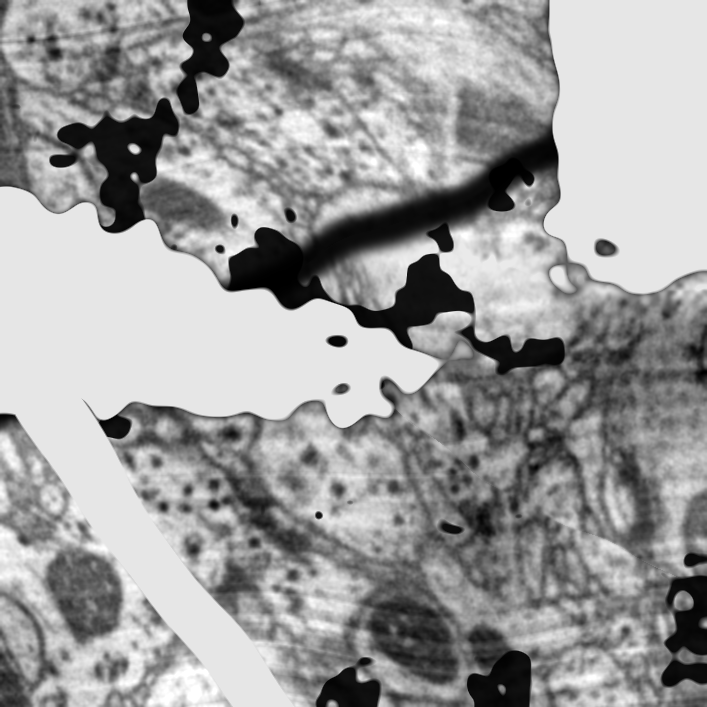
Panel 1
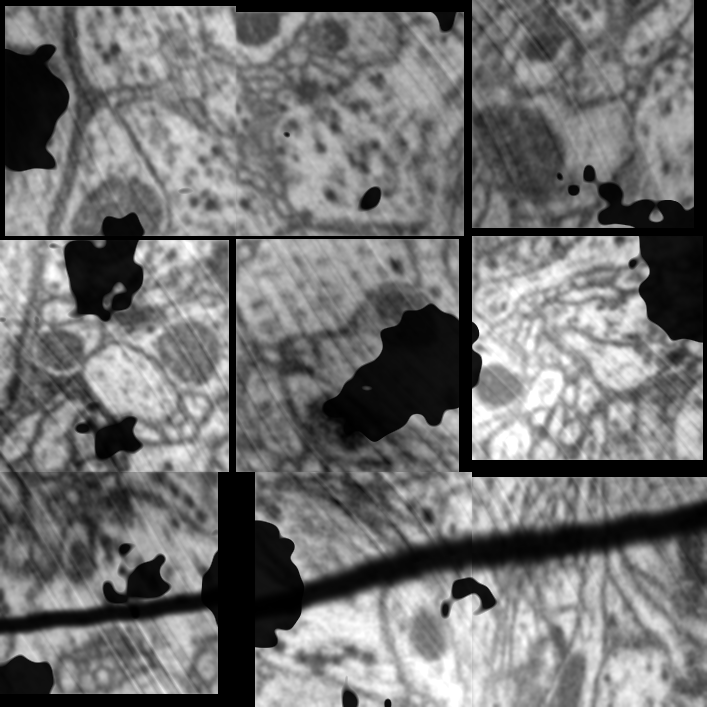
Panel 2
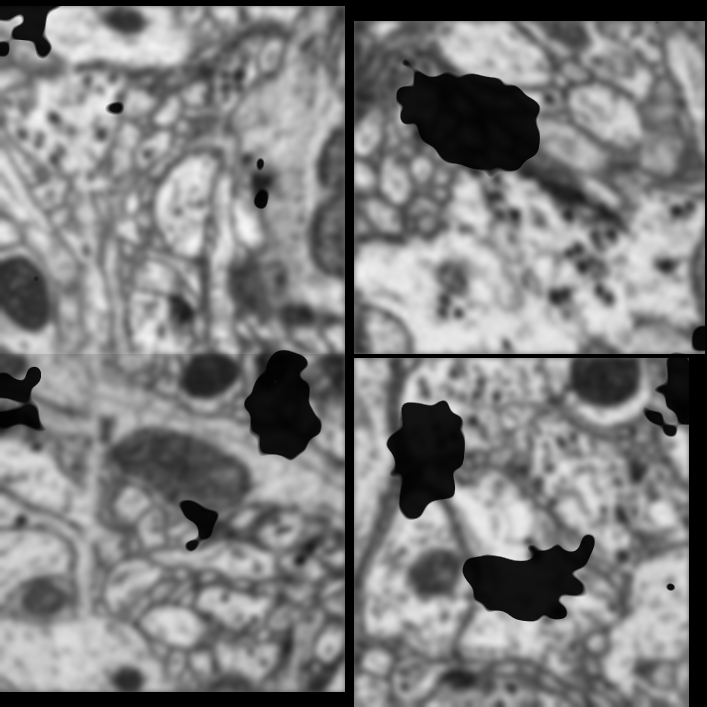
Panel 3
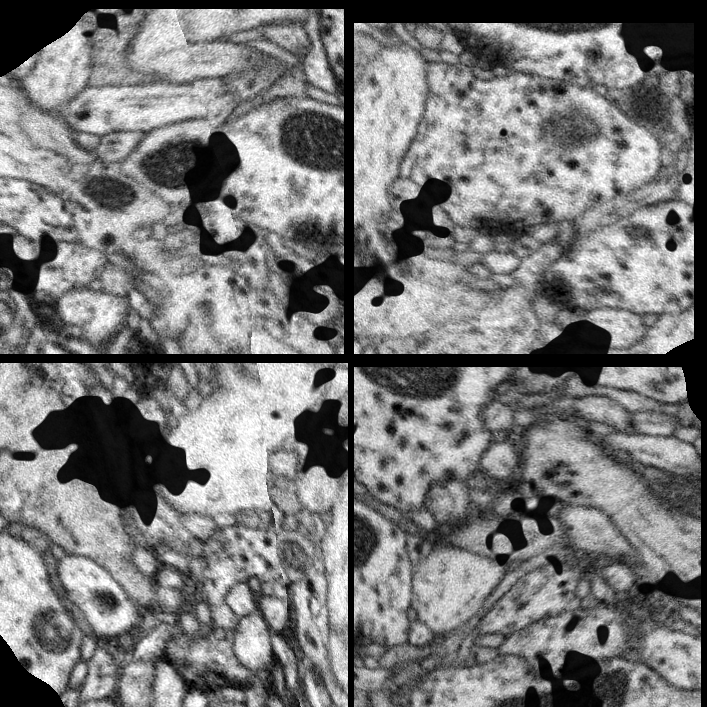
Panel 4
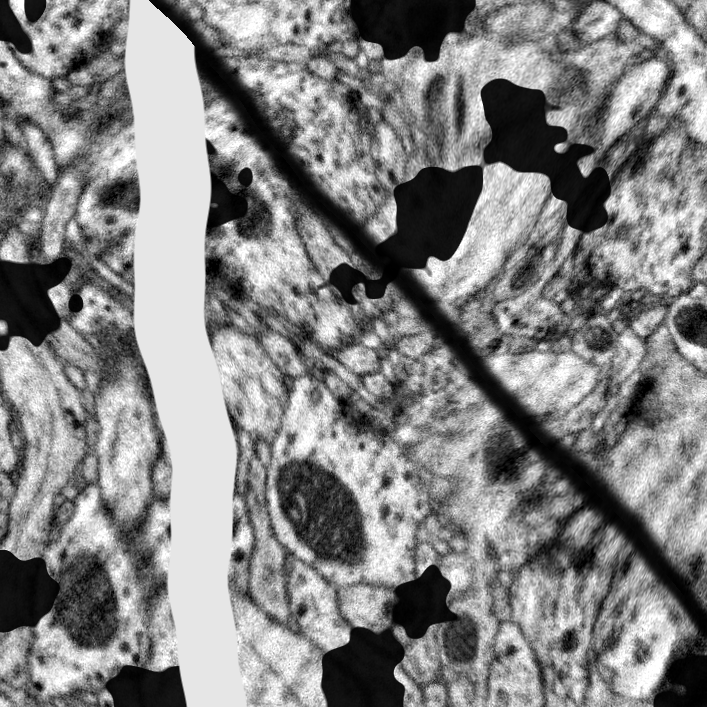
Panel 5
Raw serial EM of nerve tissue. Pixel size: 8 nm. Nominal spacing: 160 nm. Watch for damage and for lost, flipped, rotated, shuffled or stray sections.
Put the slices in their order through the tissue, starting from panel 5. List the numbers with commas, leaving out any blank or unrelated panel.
5, 4, 1, 3, 2

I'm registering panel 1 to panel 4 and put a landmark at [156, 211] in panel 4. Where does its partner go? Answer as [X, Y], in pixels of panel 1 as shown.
[470, 606]

